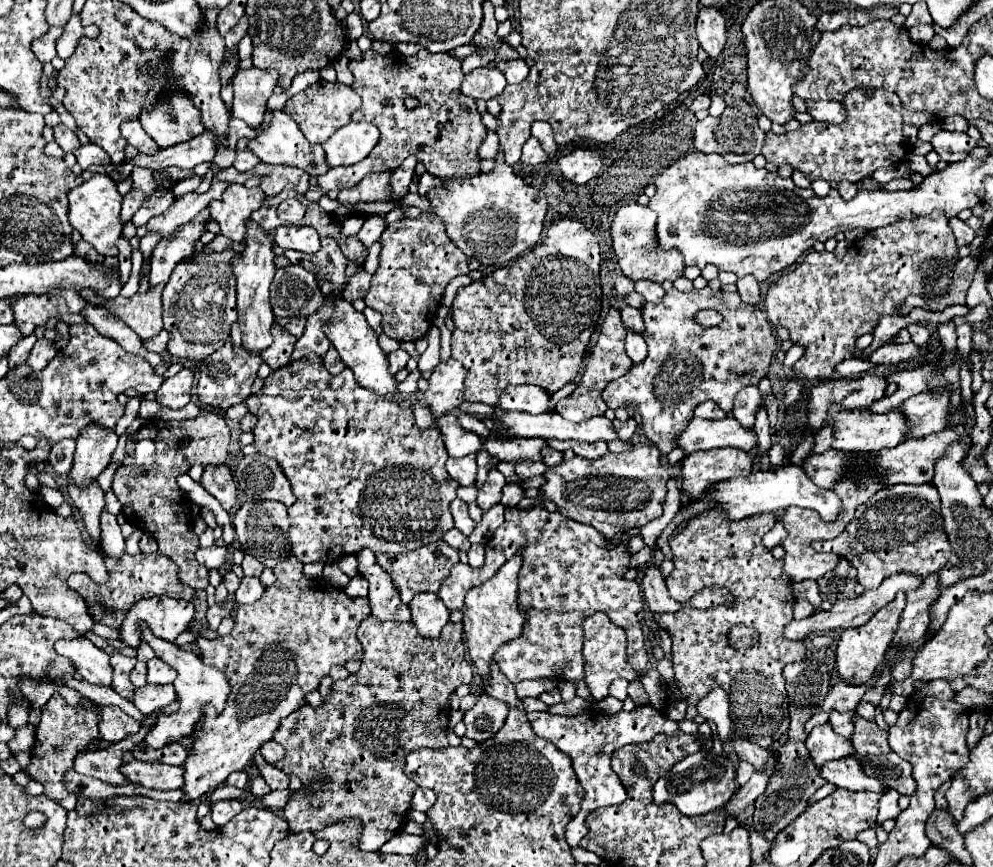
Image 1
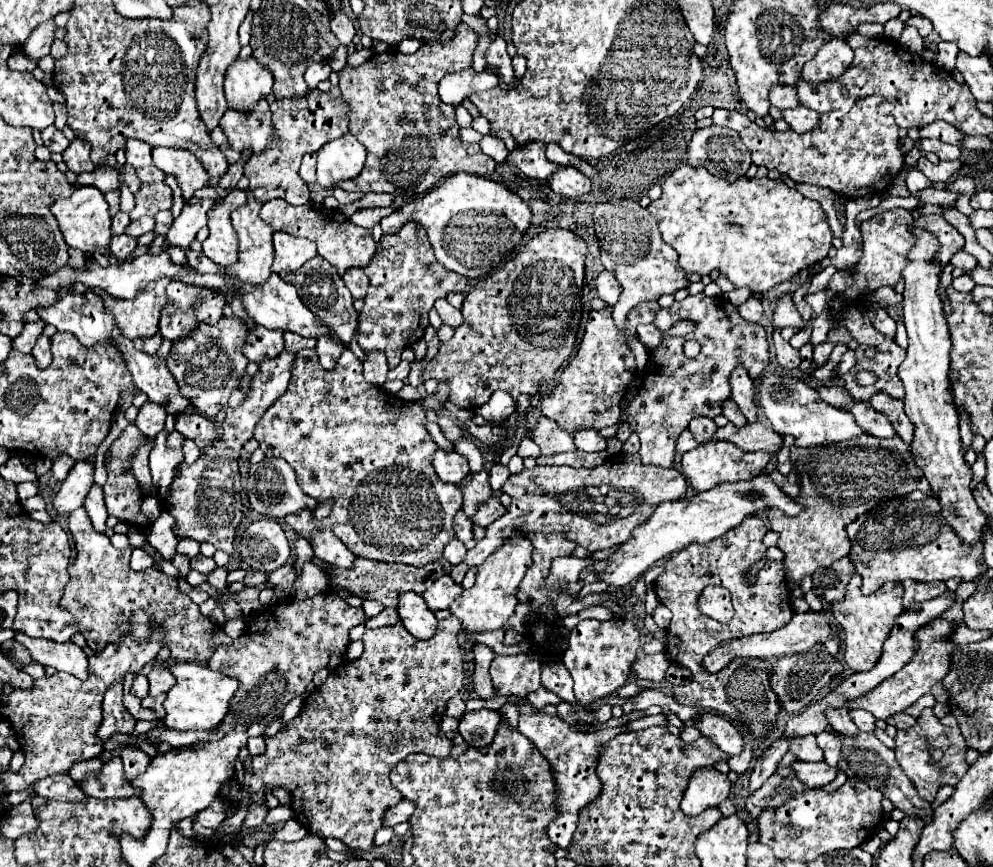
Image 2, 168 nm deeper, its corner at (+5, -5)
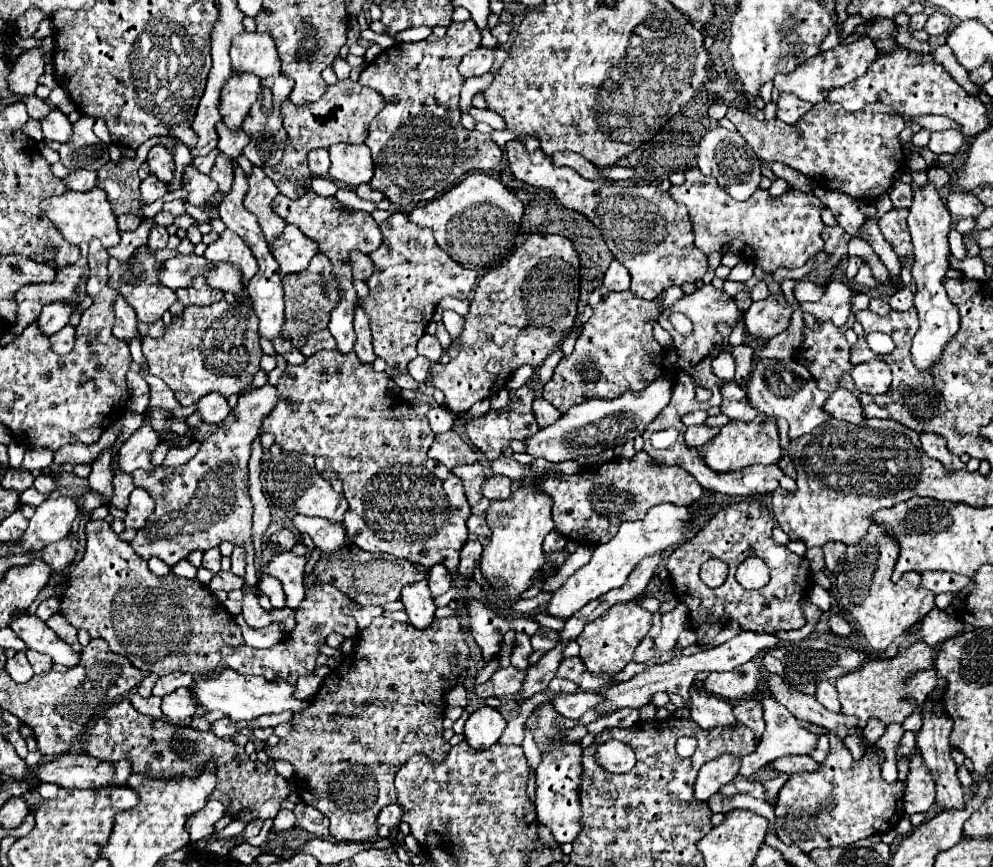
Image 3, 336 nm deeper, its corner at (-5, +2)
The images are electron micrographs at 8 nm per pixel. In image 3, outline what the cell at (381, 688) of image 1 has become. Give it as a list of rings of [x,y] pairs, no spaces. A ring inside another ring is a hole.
[[[386,616],[374,618],[368,628],[358,632],[352,654],[348,654],[324,680],[312,706],[302,710],[302,714],[292,716],[292,732],[274,748],[264,748],[272,760],[286,760],[294,766],[294,784],[302,802],[328,816],[330,836],[334,840],[368,842],[378,830],[378,812],[388,804],[396,804],[394,776],[398,768],[414,754],[446,758],[450,752],[450,744],[442,738],[442,720],[446,710],[442,674],[450,670],[450,664],[446,662],[446,658],[450,658],[450,650],[468,654],[456,616],[434,620],[426,630],[416,630],[410,624],[400,624]],[[350,710],[358,710],[358,718],[350,718]]]

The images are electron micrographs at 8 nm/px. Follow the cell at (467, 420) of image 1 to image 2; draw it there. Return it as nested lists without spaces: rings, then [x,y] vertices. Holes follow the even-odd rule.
[[[440,415],[440,417],[438,417],[438,425],[440,425],[440,429],[444,431],[446,439],[450,439],[451,442],[458,441],[458,439],[464,437],[464,429],[462,429],[452,417]]]

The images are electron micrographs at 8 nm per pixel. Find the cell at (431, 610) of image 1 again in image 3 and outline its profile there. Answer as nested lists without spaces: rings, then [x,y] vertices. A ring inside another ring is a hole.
[[[426,580],[406,586],[400,594],[400,602],[404,604],[404,610],[406,610],[412,626],[416,626],[418,630],[424,630],[432,624],[436,604],[430,596],[430,588],[428,588]]]

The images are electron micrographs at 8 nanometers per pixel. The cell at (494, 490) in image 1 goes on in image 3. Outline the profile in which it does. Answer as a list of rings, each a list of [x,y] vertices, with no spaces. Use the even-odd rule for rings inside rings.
[[[476,462],[476,464],[470,464],[470,466],[454,466],[450,472],[464,482],[464,492],[466,492],[468,504],[476,506],[478,500],[482,498],[480,486],[486,480],[484,478],[484,468]]]

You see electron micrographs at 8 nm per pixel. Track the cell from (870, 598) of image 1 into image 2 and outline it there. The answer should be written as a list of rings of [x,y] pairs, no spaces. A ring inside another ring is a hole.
[[[794,613],[794,617],[790,619],[788,625],[784,625],[782,629],[776,629],[772,633],[758,633],[758,635],[750,635],[750,637],[742,637],[736,641],[730,641],[728,645],[720,645],[720,649],[714,649],[706,659],[704,659],[704,669],[708,669],[710,673],[718,673],[720,669],[724,669],[724,665],[728,665],[728,661],[736,659],[736,657],[752,657],[752,659],[780,659],[792,653],[802,653],[808,651],[812,645],[826,641],[826,637],[830,635],[830,625],[818,615],[818,613]]]

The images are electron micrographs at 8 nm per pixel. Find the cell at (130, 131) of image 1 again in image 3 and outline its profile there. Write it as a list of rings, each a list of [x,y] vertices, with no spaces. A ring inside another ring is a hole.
[[[154,144],[148,152],[148,164],[150,164],[150,172],[158,176],[158,180],[162,182],[170,182],[174,178],[174,156],[170,152],[170,148],[166,148],[164,144]]]

